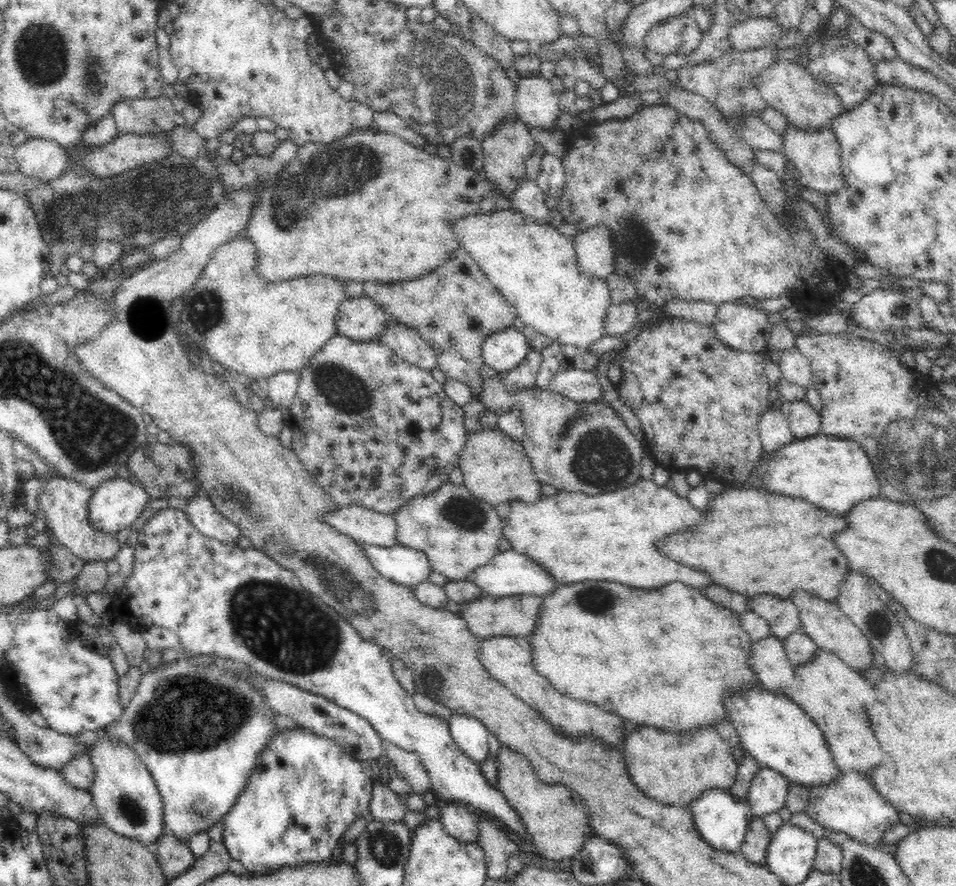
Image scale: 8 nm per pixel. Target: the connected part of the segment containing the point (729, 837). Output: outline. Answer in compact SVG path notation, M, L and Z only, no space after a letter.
M709 789L689 804L692 818L699 835L714 849L724 852L739 852L744 835L754 817L749 804L739 797L731 796L728 789Z

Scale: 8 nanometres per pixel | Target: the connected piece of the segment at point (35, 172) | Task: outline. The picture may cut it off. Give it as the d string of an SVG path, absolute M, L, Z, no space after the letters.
M27 138L26 142L16 146L14 158L17 171L40 182L58 179L69 166L64 147L41 138Z

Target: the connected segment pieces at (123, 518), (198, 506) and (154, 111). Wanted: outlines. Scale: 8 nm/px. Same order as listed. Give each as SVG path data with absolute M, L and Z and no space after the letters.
M112 478L93 491L88 503L88 521L100 532L117 533L130 528L149 501L147 489L141 483Z
M194 495L191 496L191 500L188 500L184 512L188 514L188 521L192 521L194 527L198 528L204 536L225 544L236 545L242 536L242 531L236 524L222 517L214 505L208 497Z
M166 97L120 101L111 110L120 133L158 133L184 124L184 117L174 111Z

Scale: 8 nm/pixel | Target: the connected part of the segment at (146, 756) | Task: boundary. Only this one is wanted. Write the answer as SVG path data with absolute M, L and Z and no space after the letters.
M190 658L193 658L192 662L180 660L176 666L170 666L166 670L164 668L156 670L156 672L146 674L144 678L141 678L140 684L136 688L136 694L132 696L130 704L124 707L124 712L120 714L120 717L112 720L105 727L107 734L112 735L112 738L130 744L140 755L146 768L151 772L158 791L160 791L161 800L163 801L164 834L175 836L178 840L184 841L187 841L197 832L207 831L211 826L220 823L223 816L235 806L236 799L244 792L244 788L248 784L248 777L251 776L254 770L256 758L265 750L265 746L272 740L272 737L281 730L280 728L274 728L270 724L270 716L272 716L272 709L274 708L271 708L271 704L267 703L266 696L263 696L263 689L255 688L255 684L251 684L246 677L239 676L238 672L231 672L231 669L223 668L223 665L199 664L196 658Z

